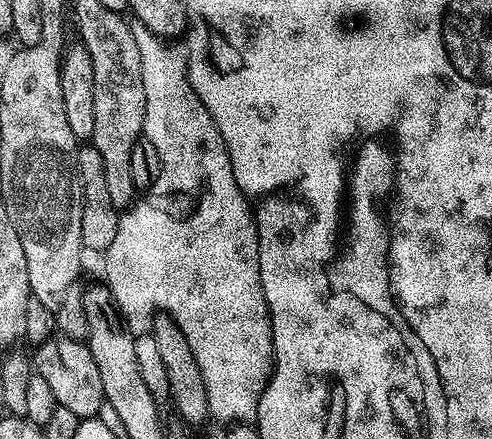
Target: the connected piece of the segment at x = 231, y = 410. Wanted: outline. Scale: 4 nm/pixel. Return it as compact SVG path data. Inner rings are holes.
M134 20L131 24L131 35L135 35L135 47L139 47L139 67L143 71L143 95L145 96L145 128L144 140L149 141L159 151L159 179L144 194L145 197L136 202L131 208L120 214L121 222L119 231L115 231L115 240L111 247L107 247L103 254L105 260L104 284L108 285L117 301L117 307L129 330L137 335L142 332L141 321L152 322L155 310L170 313L179 323L183 335L187 335L187 343L195 354L195 363L199 363L199 371L203 371L203 387L207 387L207 403L209 404L209 417L217 421L229 421L228 423L253 423L257 419L257 408L263 391L269 385L269 379L273 376L273 328L269 318L267 299L263 295L263 283L259 279L259 235L257 234L257 218L255 210L246 197L245 192L235 183L235 171L231 171L231 159L227 155L227 147L223 143L223 135L219 135L219 127L211 119L207 107L195 95L195 91L189 82L189 67L184 52L172 49L168 40L156 37L143 23Z

